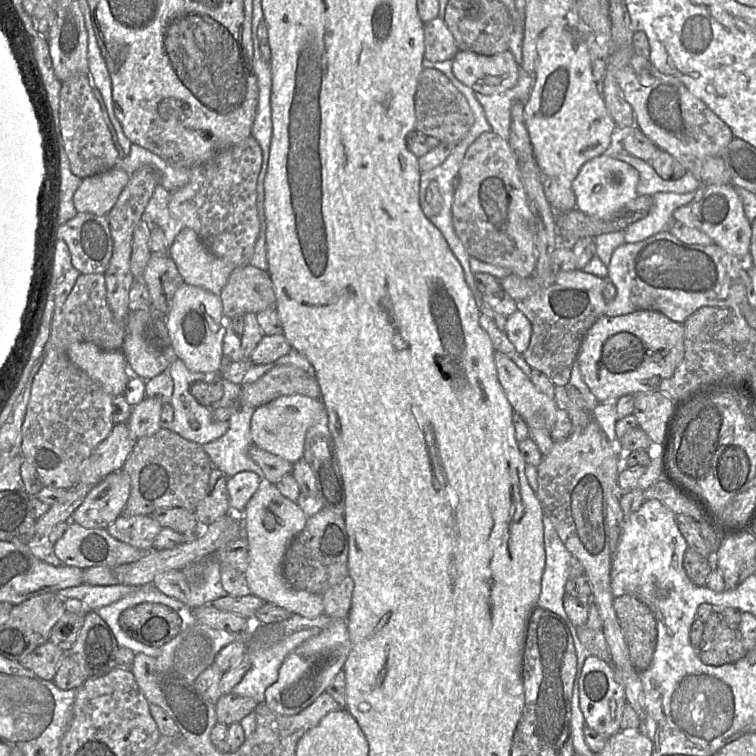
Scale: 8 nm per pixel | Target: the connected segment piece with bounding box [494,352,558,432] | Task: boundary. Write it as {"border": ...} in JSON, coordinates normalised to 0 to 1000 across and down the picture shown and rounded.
{"border":[[[653,466],[653,479],[659,504],[679,545],[692,554],[700,567],[716,567],[728,571],[734,560],[738,541],[733,526],[729,526],[709,515],[700,500],[671,471],[660,466]]]}

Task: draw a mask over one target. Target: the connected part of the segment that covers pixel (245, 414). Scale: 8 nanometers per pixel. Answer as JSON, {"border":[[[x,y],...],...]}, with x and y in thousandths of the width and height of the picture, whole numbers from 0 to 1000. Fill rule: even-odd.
{"border":[[[324,540],[315,549],[307,549],[303,556],[300,571],[286,583],[267,589],[269,595],[274,599],[284,619],[288,619],[300,632],[321,623],[339,626],[345,634],[349,634],[349,624],[329,603],[329,593],[335,589],[332,578],[332,552],[336,545],[335,540]]]}

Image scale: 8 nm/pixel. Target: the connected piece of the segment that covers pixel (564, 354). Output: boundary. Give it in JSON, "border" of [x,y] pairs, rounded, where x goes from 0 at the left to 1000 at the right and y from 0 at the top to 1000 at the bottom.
{"border":[[[761,356],[738,360],[725,380],[713,378],[705,366],[690,368],[680,361],[659,372],[681,399],[684,410],[702,427],[701,454],[690,468],[692,475],[734,511],[747,511],[774,442],[794,418],[800,417],[800,369]]]}

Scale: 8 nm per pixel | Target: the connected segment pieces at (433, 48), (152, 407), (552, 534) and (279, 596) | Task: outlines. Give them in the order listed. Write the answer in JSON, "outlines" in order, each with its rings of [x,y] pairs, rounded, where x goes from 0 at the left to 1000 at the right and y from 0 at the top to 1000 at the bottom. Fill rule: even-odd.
{"outlines":[[[[581,21],[561,30],[562,77],[570,82],[599,79],[607,67],[589,28]]],[[[193,525],[175,538],[169,566],[180,583],[188,578],[201,577],[210,570],[214,537],[210,529]]],[[[718,680],[721,750],[716,769],[712,800],[745,817],[761,829],[746,806],[747,774],[753,765],[757,733],[741,714],[728,687]]],[[[349,638],[321,675],[324,712],[328,717],[328,751],[324,763],[331,786],[403,817],[418,819],[427,811],[427,790],[385,778],[376,767],[373,747],[388,713],[402,700],[407,684],[396,668],[376,657],[365,642]]]]}

